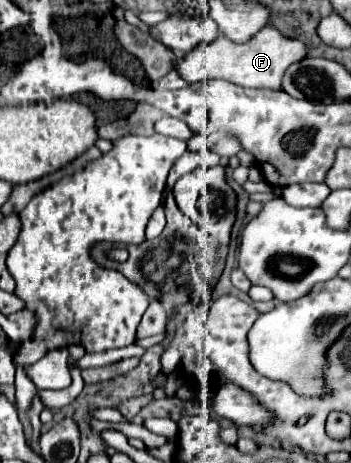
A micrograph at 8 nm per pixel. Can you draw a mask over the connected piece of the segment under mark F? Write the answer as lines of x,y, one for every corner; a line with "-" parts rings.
272,27
260,29
250,41
234,43
226,37
218,37
212,43
202,43
190,53
174,61
174,69
188,83
198,83
206,79
224,79
240,87
252,89
280,89
280,79
286,67
298,59
304,59
306,49
296,39
286,39

